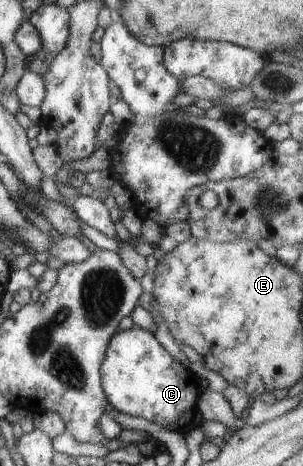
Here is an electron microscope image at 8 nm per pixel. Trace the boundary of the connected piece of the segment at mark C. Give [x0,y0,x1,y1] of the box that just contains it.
[100,328,202,429]

